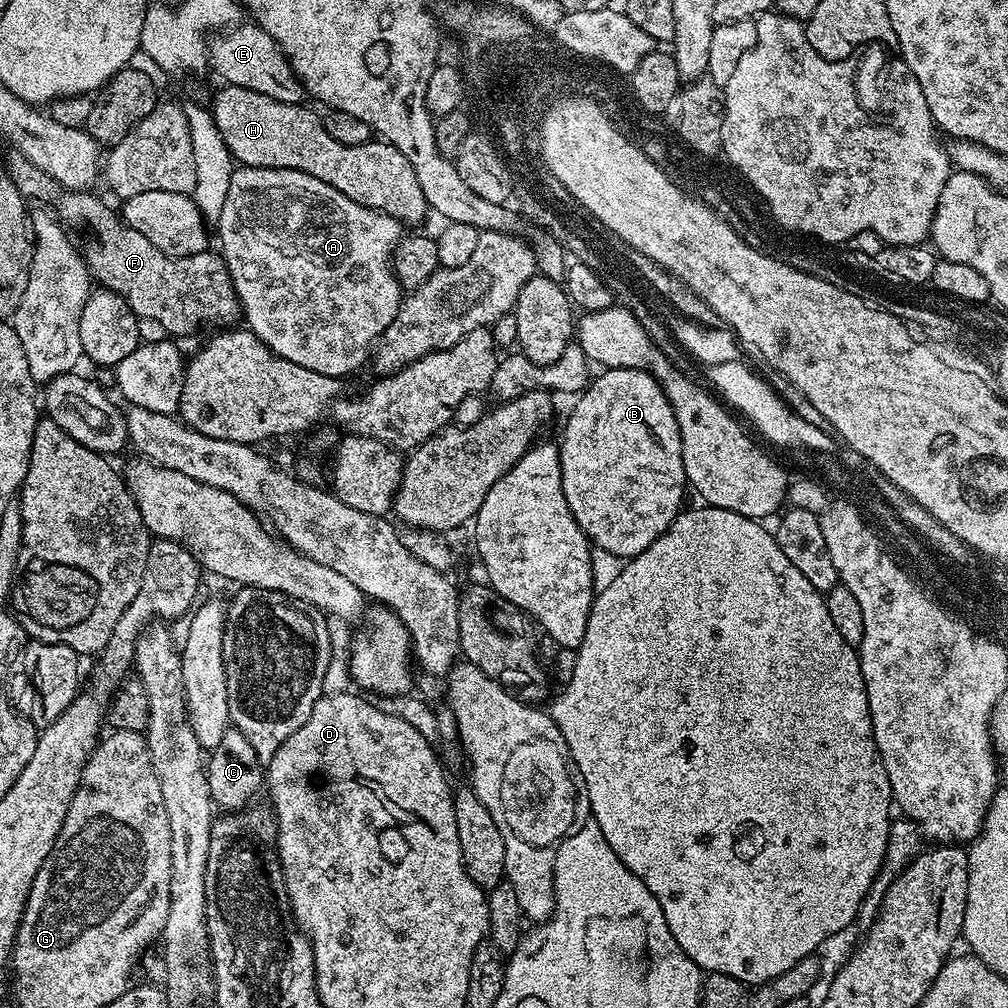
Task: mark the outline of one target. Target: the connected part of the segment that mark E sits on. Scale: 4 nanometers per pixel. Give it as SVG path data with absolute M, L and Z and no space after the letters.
M244 22L239 26L229 27L223 34L225 36L211 41L210 68L221 76L224 84L242 86L246 90L278 98L278 102L298 104L305 99L304 86L285 58L278 42L274 42L274 38L270 38L270 34L266 34L255 22Z

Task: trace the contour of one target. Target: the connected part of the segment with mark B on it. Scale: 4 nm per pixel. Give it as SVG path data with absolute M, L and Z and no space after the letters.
M610 368L599 373L601 376L591 381L583 392L579 393L576 405L564 424L564 437L558 440L560 449L560 465L562 466L562 494L566 494L566 506L570 506L570 514L578 522L578 526L597 549L609 552L612 556L631 558L642 554L642 550L649 548L666 529L672 525L674 518L679 516L684 504L684 463L682 462L682 442L680 441L680 427L674 418L674 410L662 390L662 386L649 372L641 368Z

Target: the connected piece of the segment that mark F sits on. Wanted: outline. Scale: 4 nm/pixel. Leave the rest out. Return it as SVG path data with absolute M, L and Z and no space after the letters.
M8 148L6 154L8 155L8 165L6 165L8 177L12 179L14 186L18 186L18 190L24 193L25 197L37 196L38 199L52 204L48 205L51 211L73 233L89 231L88 241L82 244L82 255L88 264L89 276L101 289L120 293L136 317L154 318L154 322L162 322L165 333L172 338L188 336L191 332L206 327L207 324L232 326L235 325L232 324L235 320L241 319L240 299L234 290L234 282L224 264L223 256L212 250L190 257L167 256L162 250L158 250L158 247L154 246L145 235L138 234L137 230L123 223L117 209L106 207L99 195L91 196L93 193L88 190L62 190L56 180L50 178L50 174L38 170L38 166L34 166L34 162L30 162L30 158L26 158L26 154L13 148Z

